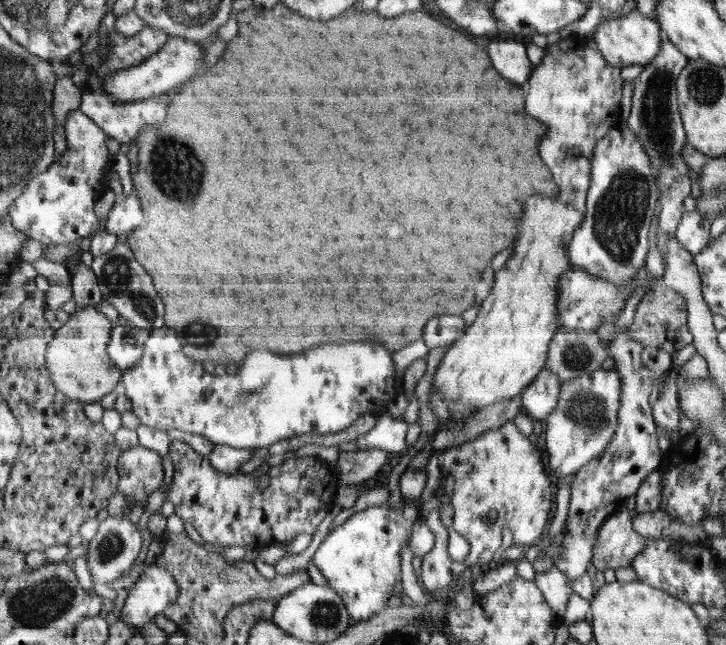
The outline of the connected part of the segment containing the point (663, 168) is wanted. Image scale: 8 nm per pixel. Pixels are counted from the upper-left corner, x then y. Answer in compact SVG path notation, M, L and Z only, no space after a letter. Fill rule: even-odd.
M662 34L660 52L641 72L641 76L634 81L631 113L628 124L642 140L647 154L650 156L659 183L659 214L657 217L655 246L660 253L661 262L665 264L665 244L669 237L674 236L675 228L681 220L681 200L689 192L689 170L685 159L682 157L681 149L683 142L683 129L681 112L678 110L677 80L678 74L685 68L689 60L686 55L677 50L670 41Z

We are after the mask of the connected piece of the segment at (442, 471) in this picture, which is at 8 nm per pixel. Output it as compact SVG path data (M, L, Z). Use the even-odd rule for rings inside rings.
M512 420L507 421L499 428L494 428L493 430L484 432L475 440L468 440L468 442L464 442L463 444L456 444L451 448L446 448L446 450L442 450L441 452L435 452L435 454L430 456L428 465L425 468L427 480L421 494L422 503L424 504L424 511L426 512L422 522L425 522L424 519L427 517L427 524L433 529L433 532L435 532L435 520L437 520L437 516L440 516L441 507L444 504L450 504L455 509L455 518L454 523L451 526L451 530L457 531L459 534L461 534L461 536L463 536L463 538L466 538L469 541L469 544L471 544L471 554L469 554L469 558L466 558L463 562L451 562L451 556L449 556L449 550L447 550L449 540L448 542L439 542L439 544L437 544L437 546L435 546L435 548L421 561L419 584L426 592L447 588L447 586L455 584L457 580L467 579L472 573L492 566L493 560L495 560L495 556L497 556L497 552L503 548L503 526L505 525L511 530L513 534L513 544L515 545L520 544L523 546L532 546L534 544L538 544L545 537L554 510L553 493L555 493L555 491L553 491L553 486L555 485L556 480L552 474L547 474L547 472L545 472L545 466L543 466L543 462L541 462L541 460L543 460L541 450L539 450L537 445L530 437L524 436L521 433L521 430L515 426ZM493 510L498 512L497 520L490 524L489 513Z

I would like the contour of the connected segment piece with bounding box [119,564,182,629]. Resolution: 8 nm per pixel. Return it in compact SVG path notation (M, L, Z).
M147 564L129 588L119 619L141 629L141 626L151 623L157 614L166 614L181 593L178 580L171 571L157 564Z

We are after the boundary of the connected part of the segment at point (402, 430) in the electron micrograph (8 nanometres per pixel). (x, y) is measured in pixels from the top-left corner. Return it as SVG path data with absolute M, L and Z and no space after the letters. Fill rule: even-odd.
M380 414L375 426L357 438L357 446L361 449L381 449L400 456L410 447L407 445L407 428L409 426L404 419Z

